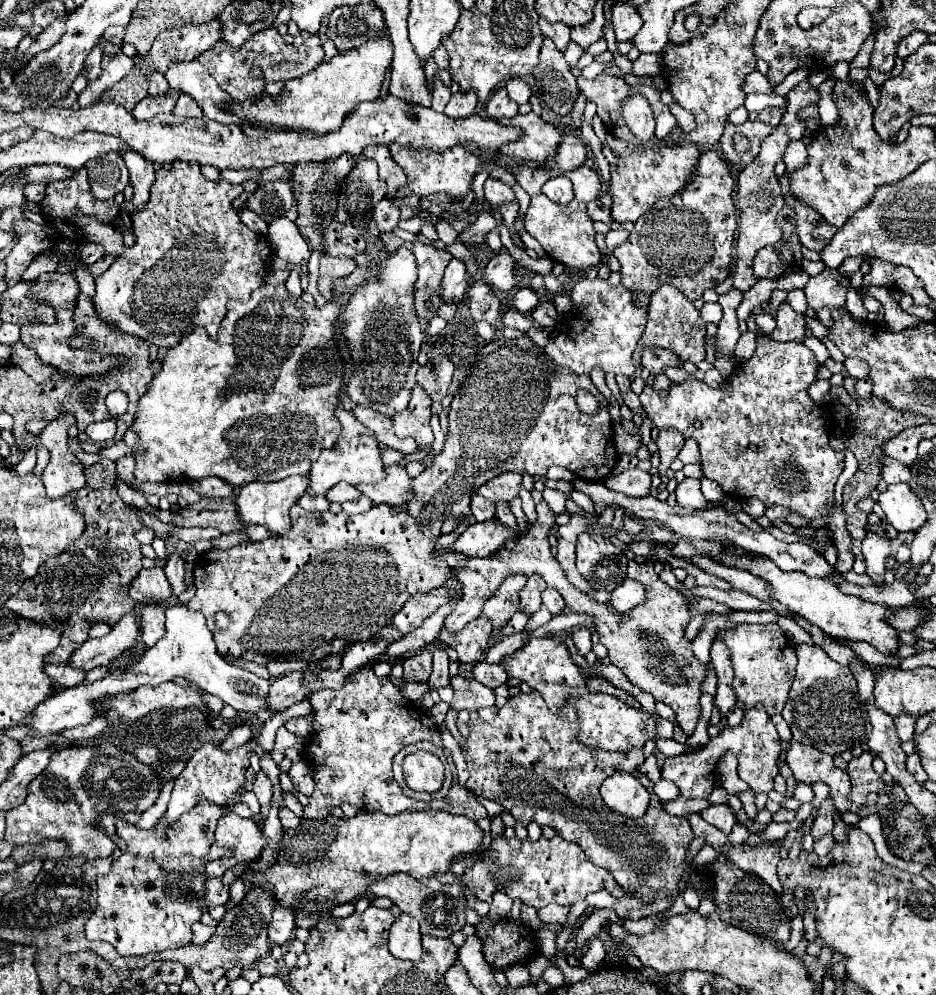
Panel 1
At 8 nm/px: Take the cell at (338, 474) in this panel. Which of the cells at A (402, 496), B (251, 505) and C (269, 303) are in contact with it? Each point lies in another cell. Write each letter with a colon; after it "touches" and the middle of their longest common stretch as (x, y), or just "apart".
A: touches (374, 483)
B: touches (309, 482)
C: touches (335, 440)

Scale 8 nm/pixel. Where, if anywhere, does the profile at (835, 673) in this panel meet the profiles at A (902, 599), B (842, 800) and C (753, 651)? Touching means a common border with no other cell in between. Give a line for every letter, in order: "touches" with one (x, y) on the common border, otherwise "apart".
A: apart
B: touches (812, 746)
C: touches (792, 679)

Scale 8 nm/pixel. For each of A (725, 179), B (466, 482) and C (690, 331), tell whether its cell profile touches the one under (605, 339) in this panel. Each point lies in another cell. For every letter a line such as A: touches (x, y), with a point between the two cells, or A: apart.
A: touches (636, 294)
B: touches (561, 369)
C: touches (640, 339)

